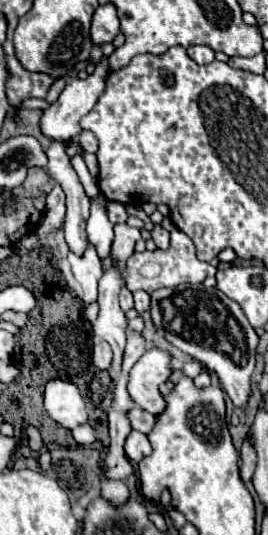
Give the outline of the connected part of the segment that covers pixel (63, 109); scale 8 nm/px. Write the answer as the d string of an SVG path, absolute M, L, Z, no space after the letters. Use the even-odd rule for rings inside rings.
M104 57L98 65L96 65L96 71L92 75L88 75L86 79L68 79L68 85L66 89L62 91L62 95L58 97L56 103L52 103L40 117L40 131L52 139L52 141L58 141L58 143L64 143L64 141L70 141L72 137L78 137L82 133L82 127L80 127L80 119L96 105L98 97L102 95L102 89L106 87L106 79L108 79L108 73L106 73L106 65L108 65L108 57Z

